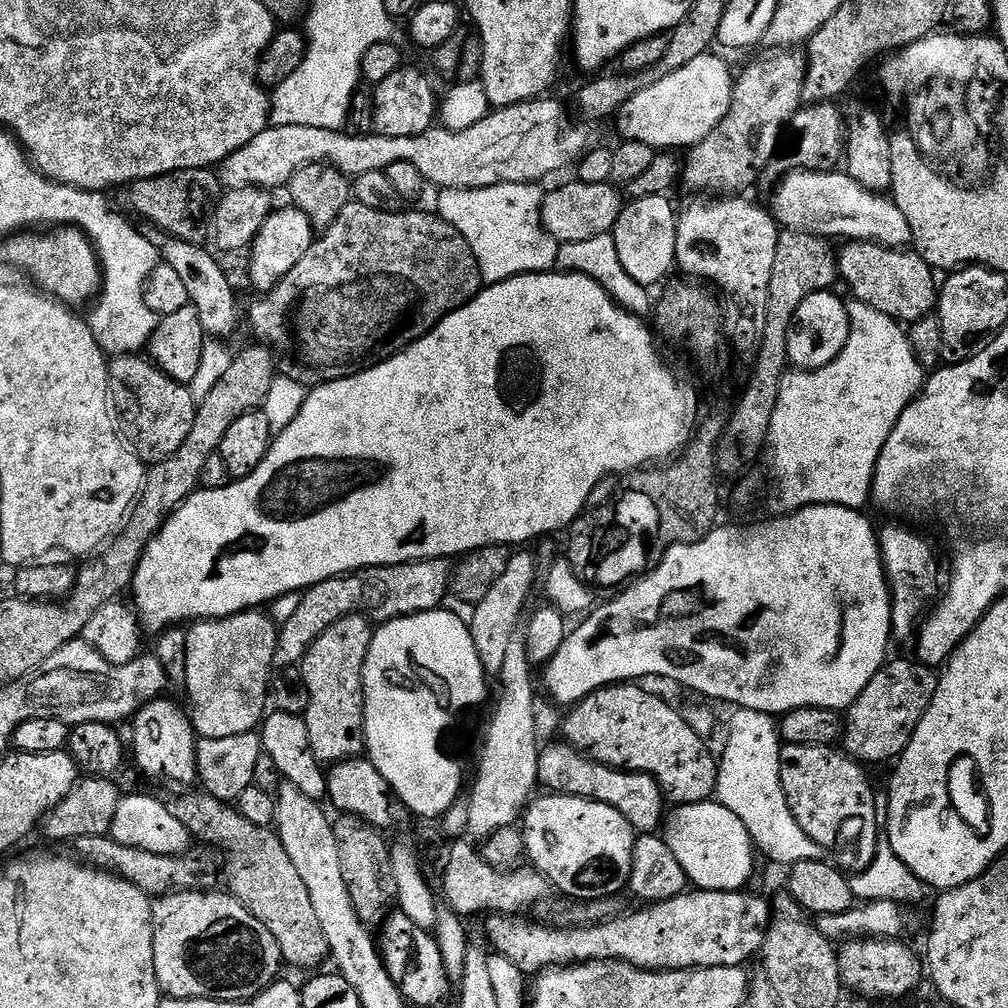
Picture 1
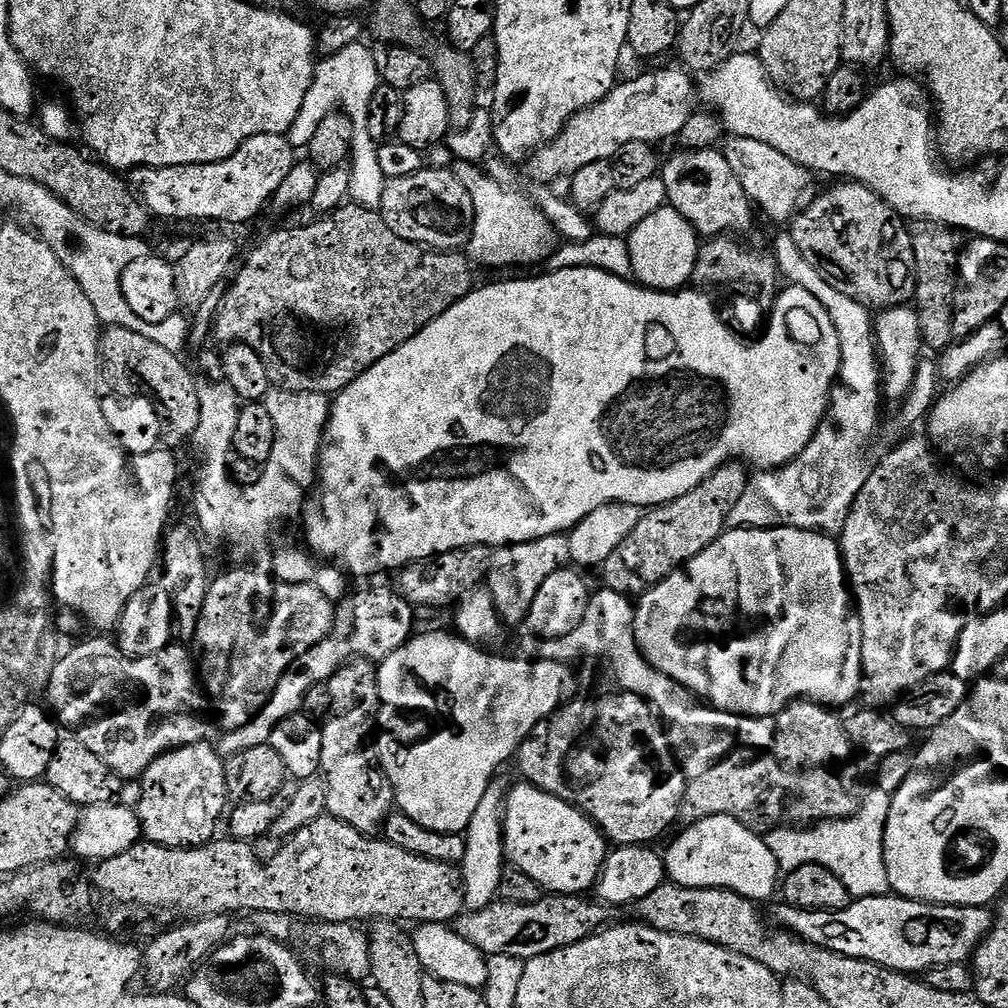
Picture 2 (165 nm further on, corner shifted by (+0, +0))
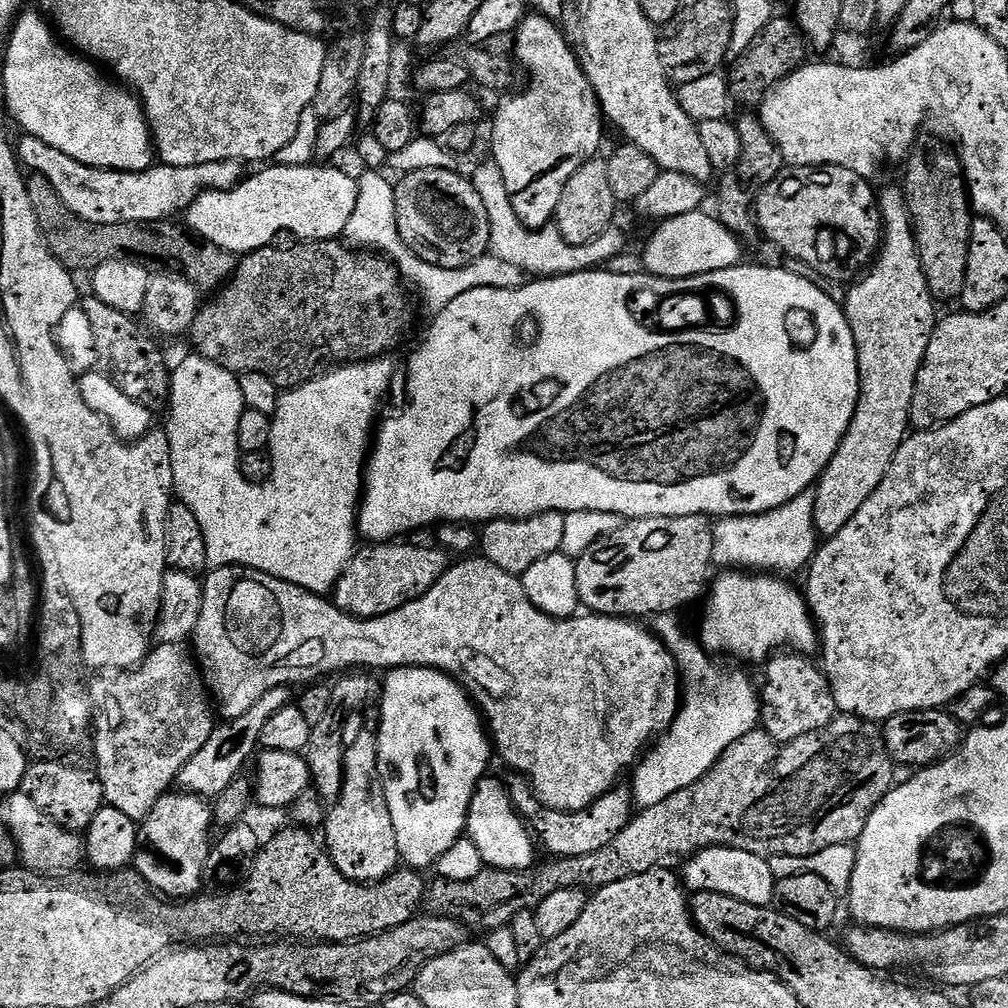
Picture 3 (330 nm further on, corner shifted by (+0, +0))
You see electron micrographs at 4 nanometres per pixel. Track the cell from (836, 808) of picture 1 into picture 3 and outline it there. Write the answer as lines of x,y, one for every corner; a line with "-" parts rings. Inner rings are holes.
781,651
767,661
762,684
762,728
779,744
788,744
811,732
822,730
838,715
828,677
807,655

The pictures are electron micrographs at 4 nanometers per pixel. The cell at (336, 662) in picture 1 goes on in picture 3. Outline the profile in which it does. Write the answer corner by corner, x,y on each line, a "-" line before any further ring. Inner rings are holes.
364,732
344,749
344,788
336,804
327,811
323,839
340,873
356,884
379,884
401,867
398,838
390,806
386,802
382,766
378,762
377,733

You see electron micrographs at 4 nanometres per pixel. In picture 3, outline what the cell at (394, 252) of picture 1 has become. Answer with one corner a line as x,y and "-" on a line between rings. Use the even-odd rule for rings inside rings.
337,239
293,245
278,248
271,244
247,253
237,263
236,275
215,293
216,301
209,308
201,307
196,315
190,333
193,349
231,372
266,374
280,390
302,386
337,366
392,354
388,352
403,342
416,316
406,281
395,263
368,250
353,250

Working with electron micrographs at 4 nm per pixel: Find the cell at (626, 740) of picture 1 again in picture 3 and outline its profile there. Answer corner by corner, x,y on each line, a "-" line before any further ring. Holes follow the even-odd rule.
509,775
506,780
508,797
516,811
524,817
529,829
534,833
539,847
544,848
552,858
577,856
578,854
594,854
594,850
602,850
632,820
634,815
634,801
632,793
627,787
617,786
598,798
583,812
559,812
542,802
541,797
532,791
523,776

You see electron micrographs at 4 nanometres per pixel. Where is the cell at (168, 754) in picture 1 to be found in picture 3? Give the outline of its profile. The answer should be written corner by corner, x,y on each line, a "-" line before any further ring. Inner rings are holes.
169,791
150,810
150,814
142,822
142,844
144,856
148,864
139,865
138,871
142,878
148,880
148,885
165,898
191,898
201,891
200,883
205,883
205,868
207,858
214,847
214,808
205,797
195,794
181,794
179,791

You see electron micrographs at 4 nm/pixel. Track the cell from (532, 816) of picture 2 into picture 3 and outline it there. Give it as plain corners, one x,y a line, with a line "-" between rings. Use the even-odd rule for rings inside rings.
485,778
476,786
468,811
467,839
478,846
485,865
498,870
526,870
537,863
538,844
525,819
512,805
505,781

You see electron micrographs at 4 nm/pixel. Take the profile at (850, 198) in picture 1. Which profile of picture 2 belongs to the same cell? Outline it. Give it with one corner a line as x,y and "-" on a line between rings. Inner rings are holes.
732,136
723,141
722,151
726,162
730,162
730,170
734,170
734,178
742,182
742,190
746,190
749,200
772,220
791,221
804,207
813,191
813,173
798,162
786,158
786,154
774,150
774,146
766,146
766,142
754,142
754,138

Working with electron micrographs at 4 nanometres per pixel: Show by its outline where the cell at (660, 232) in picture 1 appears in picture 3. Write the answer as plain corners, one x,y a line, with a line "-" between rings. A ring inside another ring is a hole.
701,210
682,214
655,225
656,233
642,249
644,267
651,275
660,276
663,280
685,280
707,272
734,268
741,263
741,240
719,218
706,213

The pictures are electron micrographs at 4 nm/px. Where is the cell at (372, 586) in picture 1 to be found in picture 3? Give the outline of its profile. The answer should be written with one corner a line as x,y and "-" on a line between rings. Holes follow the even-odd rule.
288,686
269,690
262,694
262,698
258,698
258,702
254,702
254,706
250,706
250,710
246,710
246,714
242,714
242,718
234,718
215,728
206,746
202,746
202,750
198,750
198,754
194,754
194,758
190,758
190,762
186,762
180,771
179,787
205,798
219,798
235,780
241,779
243,772
240,771
247,766
252,755
252,759
257,755
261,747
262,730
266,730
266,724
270,718
274,718
274,714
278,714
278,710
293,703
292,692
293,689

